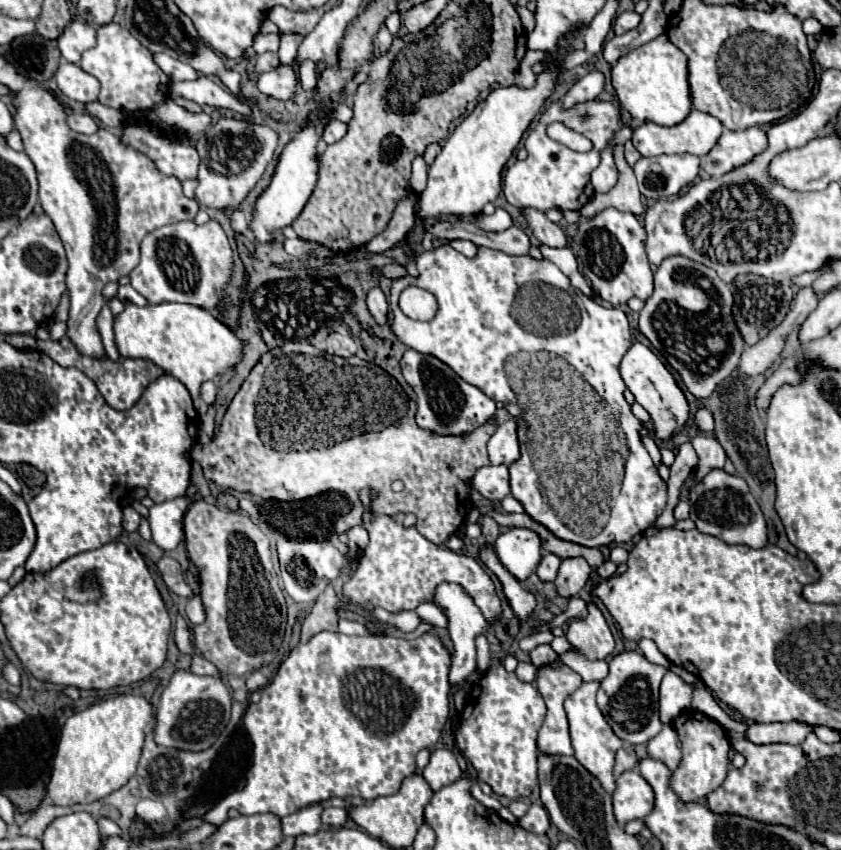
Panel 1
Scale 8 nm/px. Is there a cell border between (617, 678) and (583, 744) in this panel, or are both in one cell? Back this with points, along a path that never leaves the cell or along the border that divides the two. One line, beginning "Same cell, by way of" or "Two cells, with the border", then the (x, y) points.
Two cells, with the border (600, 682), (597, 692), (598, 707), (606, 718), (608, 725), (614, 730), (614, 733), (620, 739), (623, 739), (625, 743)

